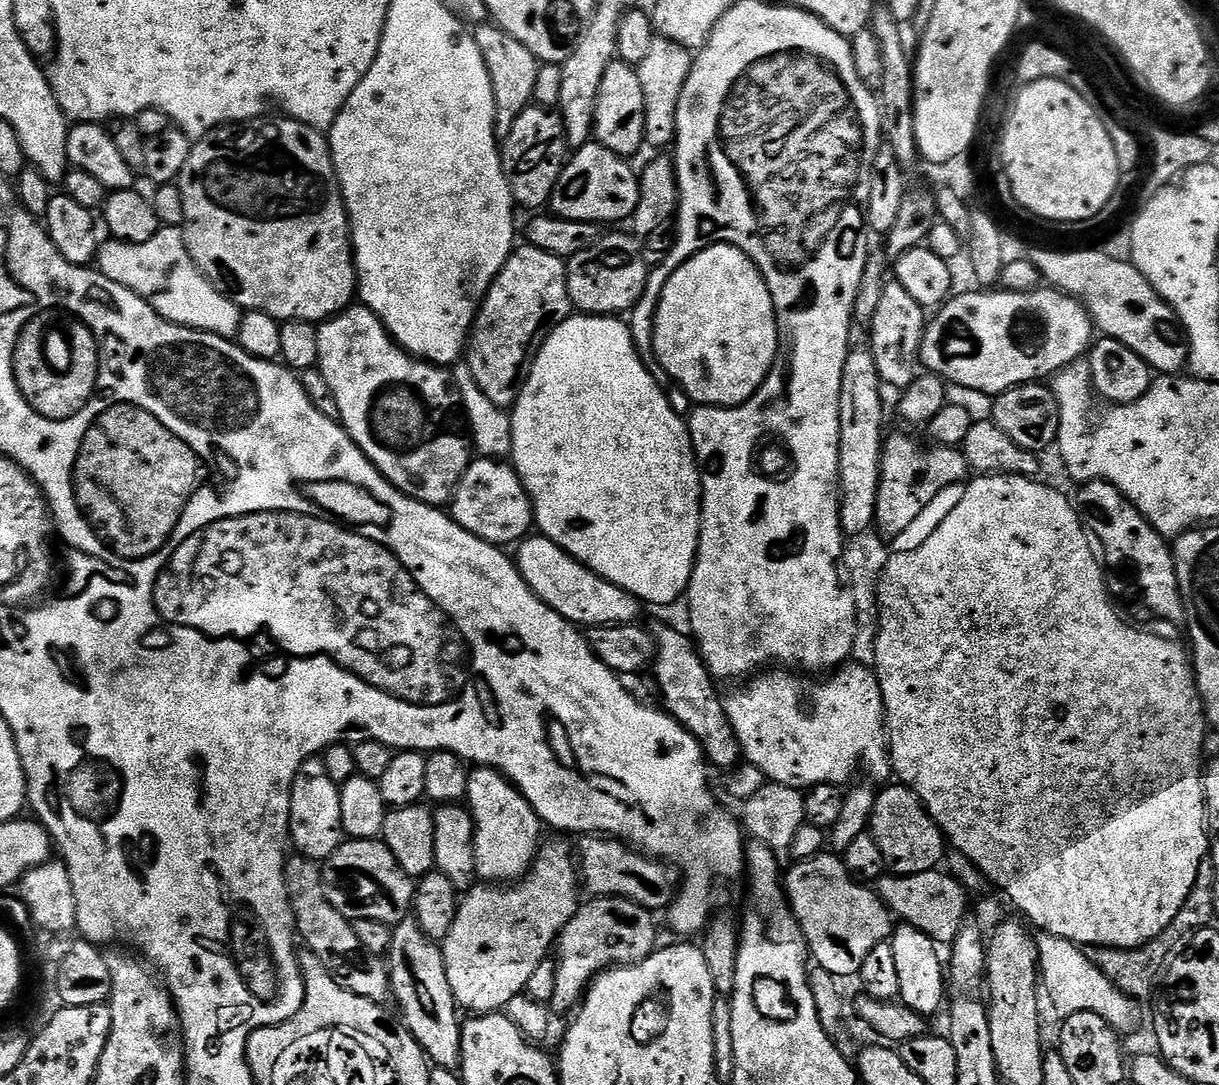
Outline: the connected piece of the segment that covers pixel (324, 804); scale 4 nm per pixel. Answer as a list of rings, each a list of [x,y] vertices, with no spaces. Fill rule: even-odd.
[[[313,758],[298,770],[292,783],[290,798],[290,844],[299,855],[309,856],[311,860],[323,862],[336,853],[346,837],[342,826],[342,802],[340,785],[335,784],[326,774],[323,759]]]

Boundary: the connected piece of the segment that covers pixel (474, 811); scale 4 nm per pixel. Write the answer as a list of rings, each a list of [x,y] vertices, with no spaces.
[[[476,766],[468,774],[467,807],[476,824],[476,874],[484,882],[515,882],[525,876],[542,847],[542,822],[526,798],[497,768]]]

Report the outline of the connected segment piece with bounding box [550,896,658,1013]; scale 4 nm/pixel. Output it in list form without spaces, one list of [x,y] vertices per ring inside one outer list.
[[[598,896],[585,899],[574,914],[574,918],[570,918],[570,922],[566,922],[566,926],[560,932],[558,941],[560,956],[558,955],[556,960],[554,998],[550,1002],[551,1007],[555,1011],[557,1008],[560,1012],[571,1013],[583,1001],[588,987],[601,972],[622,964],[637,964],[645,960],[650,953],[655,952],[658,941],[656,941],[656,920],[652,916],[655,915],[649,909],[636,904],[633,900],[628,900],[625,896]]]

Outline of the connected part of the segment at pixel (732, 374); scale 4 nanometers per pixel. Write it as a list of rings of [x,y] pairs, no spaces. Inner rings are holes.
[[[713,244],[679,267],[663,288],[656,311],[654,346],[665,375],[674,378],[697,405],[736,407],[748,401],[777,365],[780,347],[773,296],[753,260],[740,247]]]

